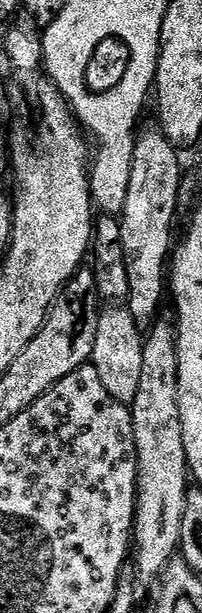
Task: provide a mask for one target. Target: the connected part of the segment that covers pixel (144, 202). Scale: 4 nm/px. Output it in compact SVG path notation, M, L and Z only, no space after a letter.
M159 128L137 134L125 205L119 216L122 249L128 276L126 308L135 325L146 331L159 318L158 311L168 285L168 262L172 251L172 225L179 212L180 187L184 171L179 150Z

